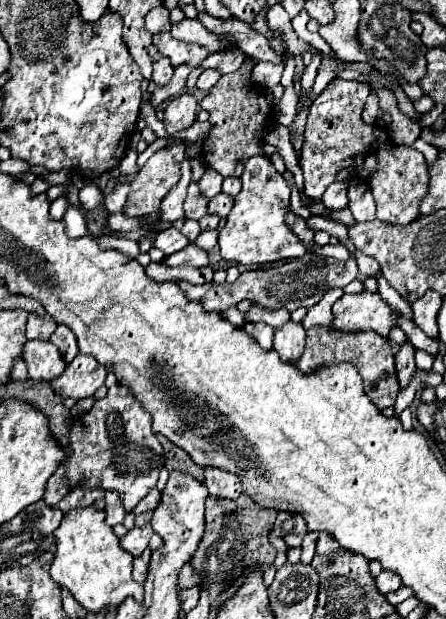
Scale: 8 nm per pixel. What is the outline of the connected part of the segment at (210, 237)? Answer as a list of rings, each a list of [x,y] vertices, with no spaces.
[[[208,230],[208,232],[202,232],[196,240],[196,246],[202,246],[204,250],[210,250],[218,244],[218,230]]]

